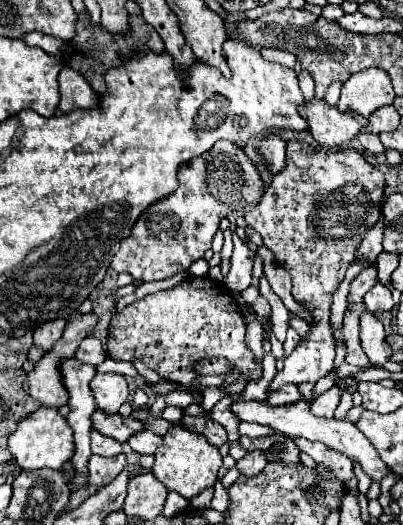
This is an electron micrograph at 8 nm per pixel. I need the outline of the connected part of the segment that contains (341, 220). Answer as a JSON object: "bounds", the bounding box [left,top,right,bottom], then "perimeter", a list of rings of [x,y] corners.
{"bounds":[244,142,386,392],"perimeter":[[[288,142],[284,168],[278,174],[274,174],[274,180],[264,192],[262,200],[244,216],[246,224],[262,236],[264,246],[272,250],[276,262],[282,268],[286,268],[286,272],[292,276],[292,296],[312,316],[306,336],[300,338],[296,350],[284,360],[284,368],[276,372],[268,392],[276,392],[288,382],[292,384],[318,382],[334,368],[336,344],[330,326],[332,294],[342,282],[348,266],[354,262],[354,254],[366,230],[370,230],[370,226],[374,226],[374,222],[378,222],[380,218],[384,188],[386,188],[384,172],[374,168],[370,162],[366,162],[362,154],[354,150],[320,150],[306,142]]]}

